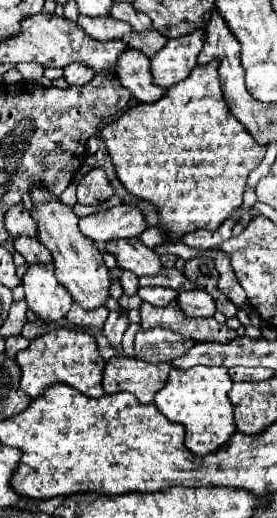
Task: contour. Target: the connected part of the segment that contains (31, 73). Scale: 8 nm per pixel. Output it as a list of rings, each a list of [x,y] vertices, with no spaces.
[[[18,63],[16,69],[22,73],[24,81],[36,81],[44,75],[44,67],[40,63]]]

